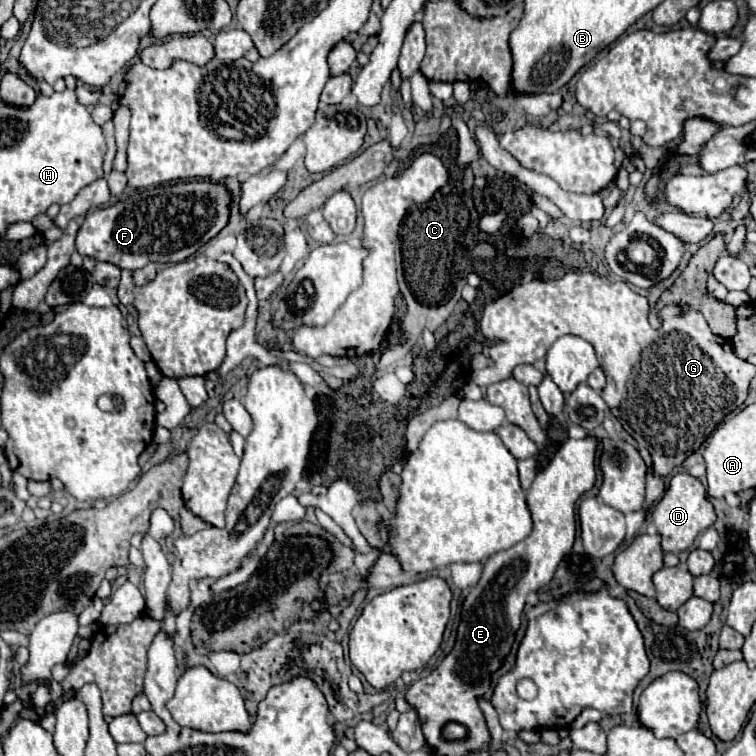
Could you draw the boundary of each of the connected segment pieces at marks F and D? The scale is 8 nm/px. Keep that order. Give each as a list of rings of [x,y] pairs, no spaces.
[[[178,181],[174,185],[160,185],[154,189],[146,189],[126,201],[110,205],[106,209],[96,209],[84,217],[84,223],[76,235],[76,249],[82,257],[92,257],[96,261],[114,263],[120,269],[136,271],[144,265],[152,263],[178,263],[188,259],[196,249],[200,249],[206,241],[210,241],[226,223],[228,223],[228,203],[230,195],[222,185],[206,183],[206,181]]]
[[[676,473],[670,481],[670,487],[668,487],[666,495],[654,507],[652,517],[654,517],[654,525],[656,525],[658,533],[662,535],[662,549],[666,553],[668,551],[678,553],[678,551],[684,551],[684,549],[692,547],[698,533],[702,533],[706,527],[714,525],[716,511],[706,497],[706,487],[696,477],[692,477],[688,473]]]

